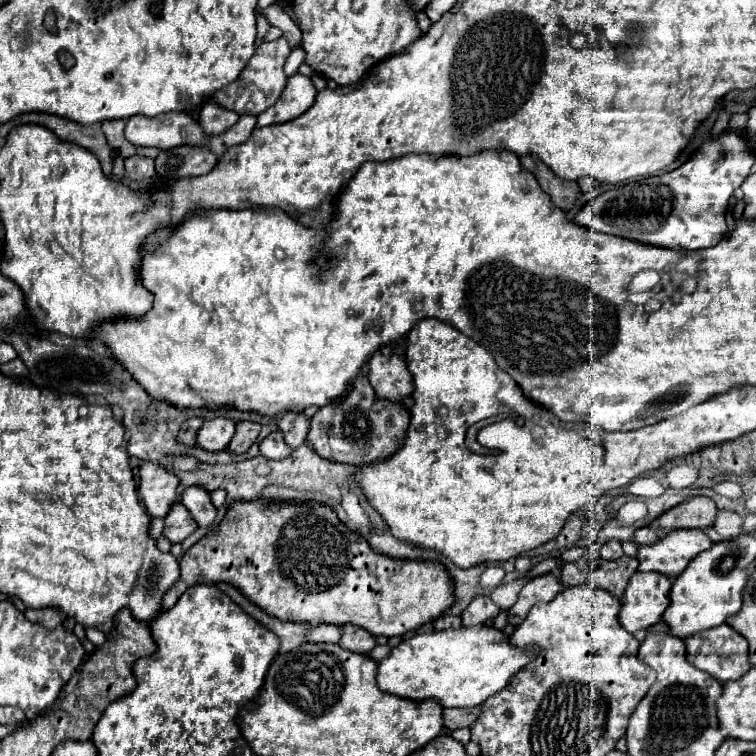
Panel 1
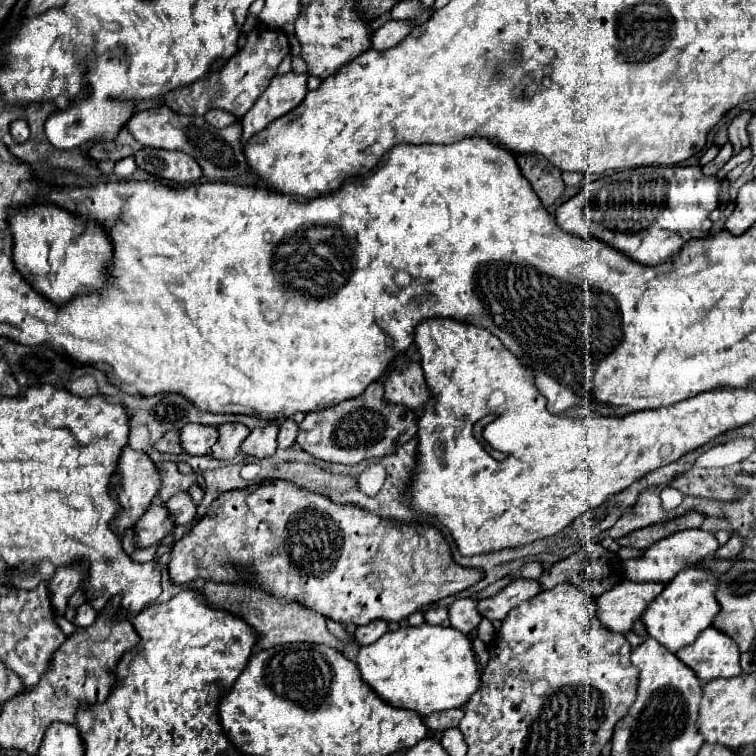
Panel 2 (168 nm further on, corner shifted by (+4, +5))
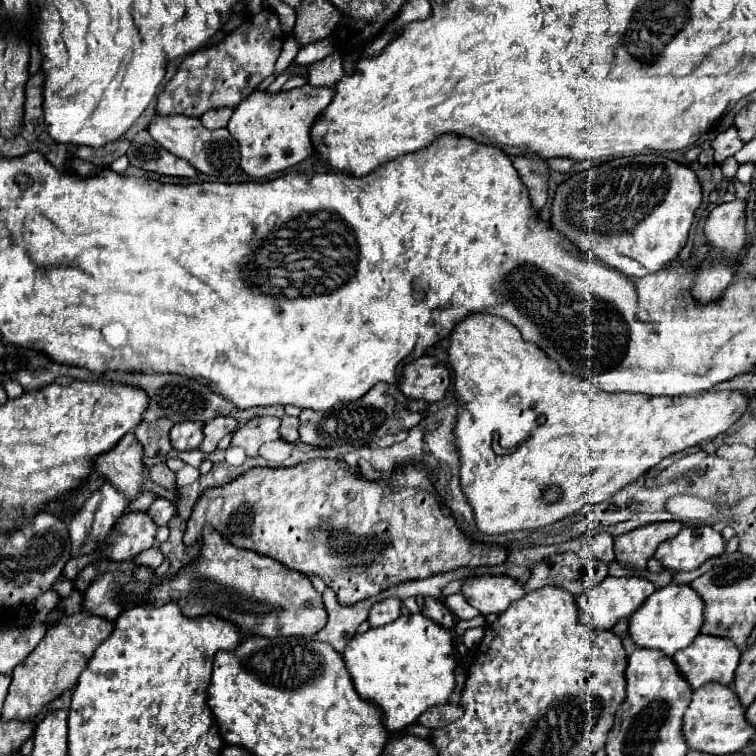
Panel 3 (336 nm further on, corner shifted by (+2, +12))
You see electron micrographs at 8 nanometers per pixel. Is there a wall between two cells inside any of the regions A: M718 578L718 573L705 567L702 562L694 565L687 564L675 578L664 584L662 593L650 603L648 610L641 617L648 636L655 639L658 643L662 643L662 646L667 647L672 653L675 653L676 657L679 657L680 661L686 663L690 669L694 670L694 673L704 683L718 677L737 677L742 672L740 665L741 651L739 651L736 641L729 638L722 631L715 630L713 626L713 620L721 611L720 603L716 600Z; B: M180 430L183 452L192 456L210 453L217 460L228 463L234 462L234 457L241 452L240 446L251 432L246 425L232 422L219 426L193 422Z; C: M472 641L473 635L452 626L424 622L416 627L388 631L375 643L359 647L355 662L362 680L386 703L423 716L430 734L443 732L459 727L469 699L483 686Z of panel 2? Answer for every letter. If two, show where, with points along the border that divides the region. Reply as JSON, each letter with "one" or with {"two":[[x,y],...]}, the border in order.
{"A":{"two":[[712,626],[704,628],[693,641],[682,646],[676,653]]},"B":{"two":[[217,426],[218,438],[211,447],[210,452]]},"C":{"two":[[464,708],[456,707],[438,710],[424,717]]}}

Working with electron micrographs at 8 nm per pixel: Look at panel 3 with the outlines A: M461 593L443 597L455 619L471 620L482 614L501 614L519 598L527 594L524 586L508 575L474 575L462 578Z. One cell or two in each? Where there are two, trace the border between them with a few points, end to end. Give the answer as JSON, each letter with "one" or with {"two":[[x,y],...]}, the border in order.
{"A":{"two":[[461,592],[463,597],[480,613]]}}

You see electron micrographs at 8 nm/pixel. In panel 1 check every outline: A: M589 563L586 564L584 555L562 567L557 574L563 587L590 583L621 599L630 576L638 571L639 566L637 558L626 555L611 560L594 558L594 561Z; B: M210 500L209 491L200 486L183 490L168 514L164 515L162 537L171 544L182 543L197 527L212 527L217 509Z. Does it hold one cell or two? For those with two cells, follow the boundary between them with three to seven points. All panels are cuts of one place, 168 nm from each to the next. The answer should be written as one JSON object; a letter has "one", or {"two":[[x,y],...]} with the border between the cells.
{"A":"one","B":{"two":[[177,500],[182,504],[197,526]]}}

